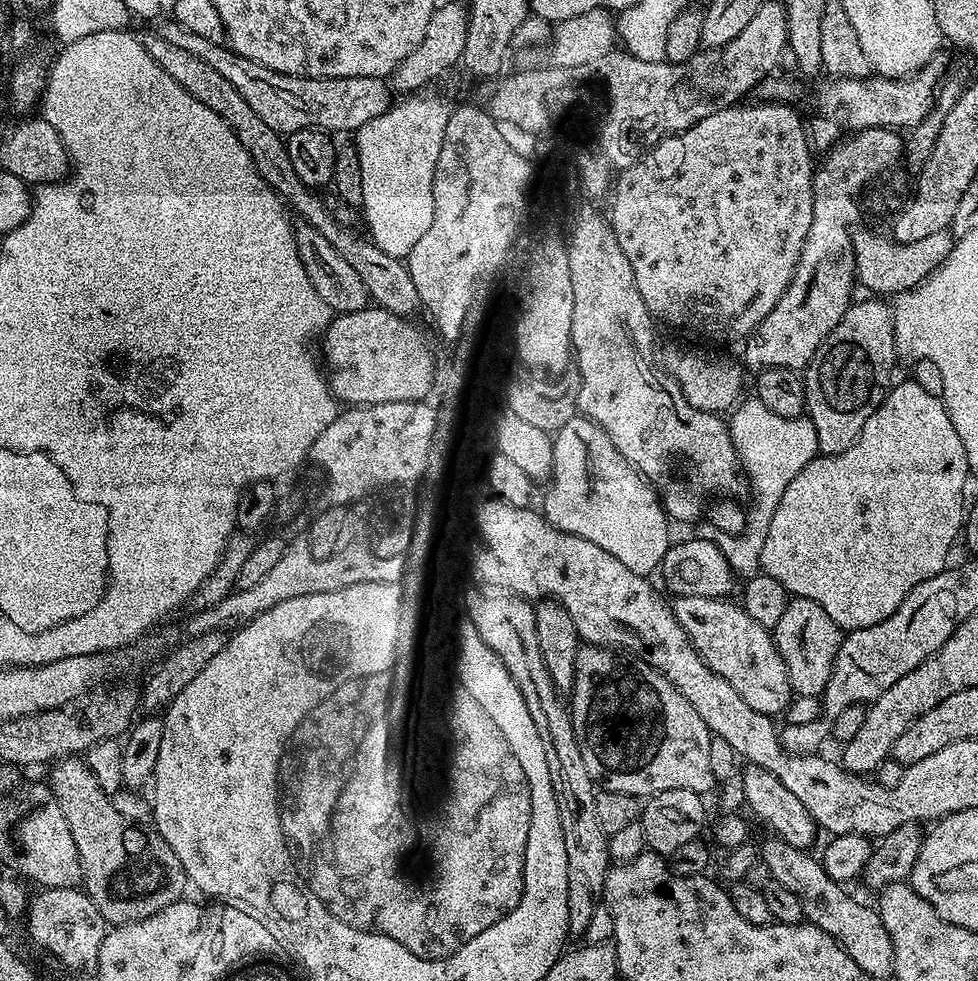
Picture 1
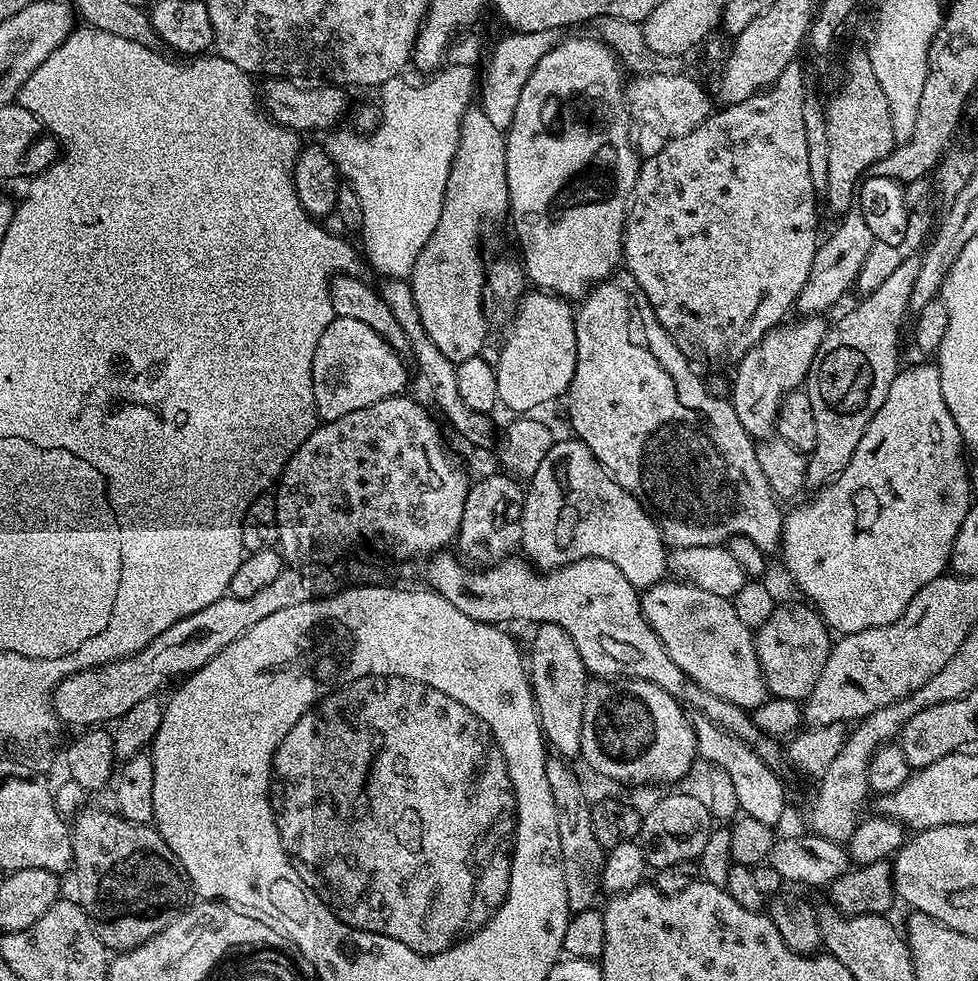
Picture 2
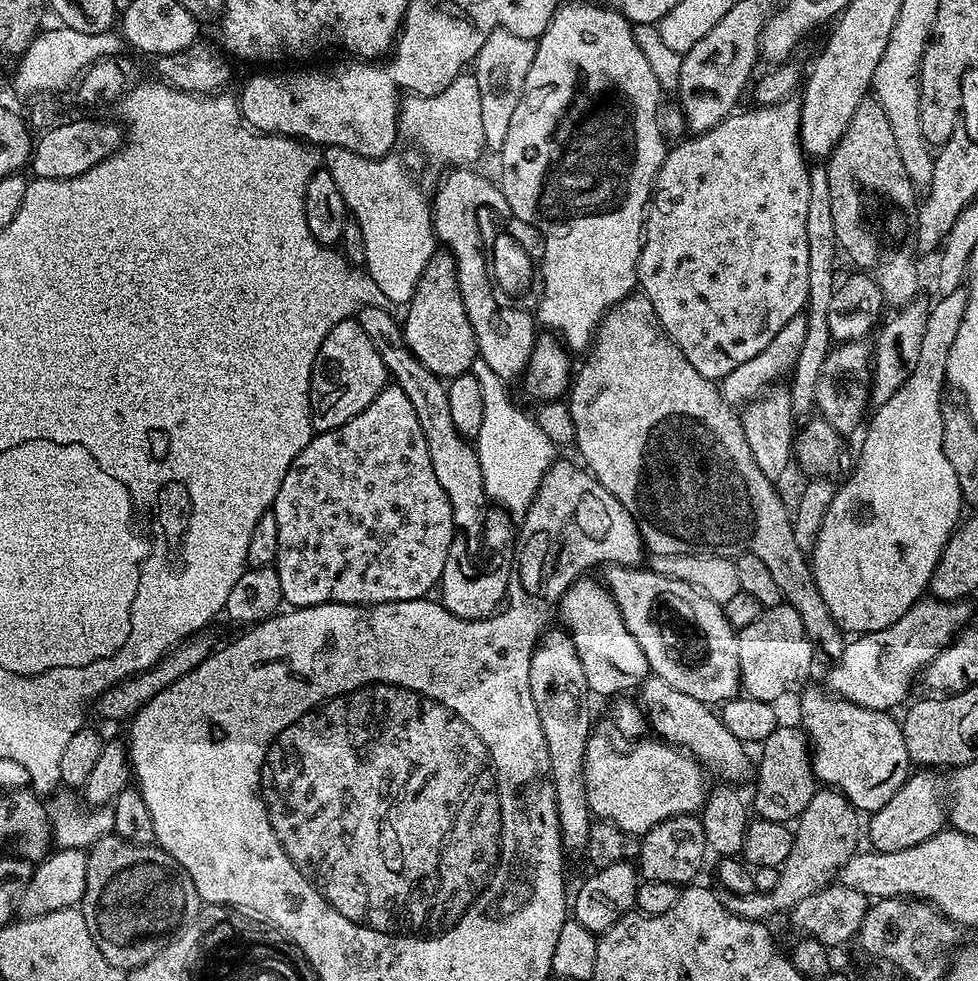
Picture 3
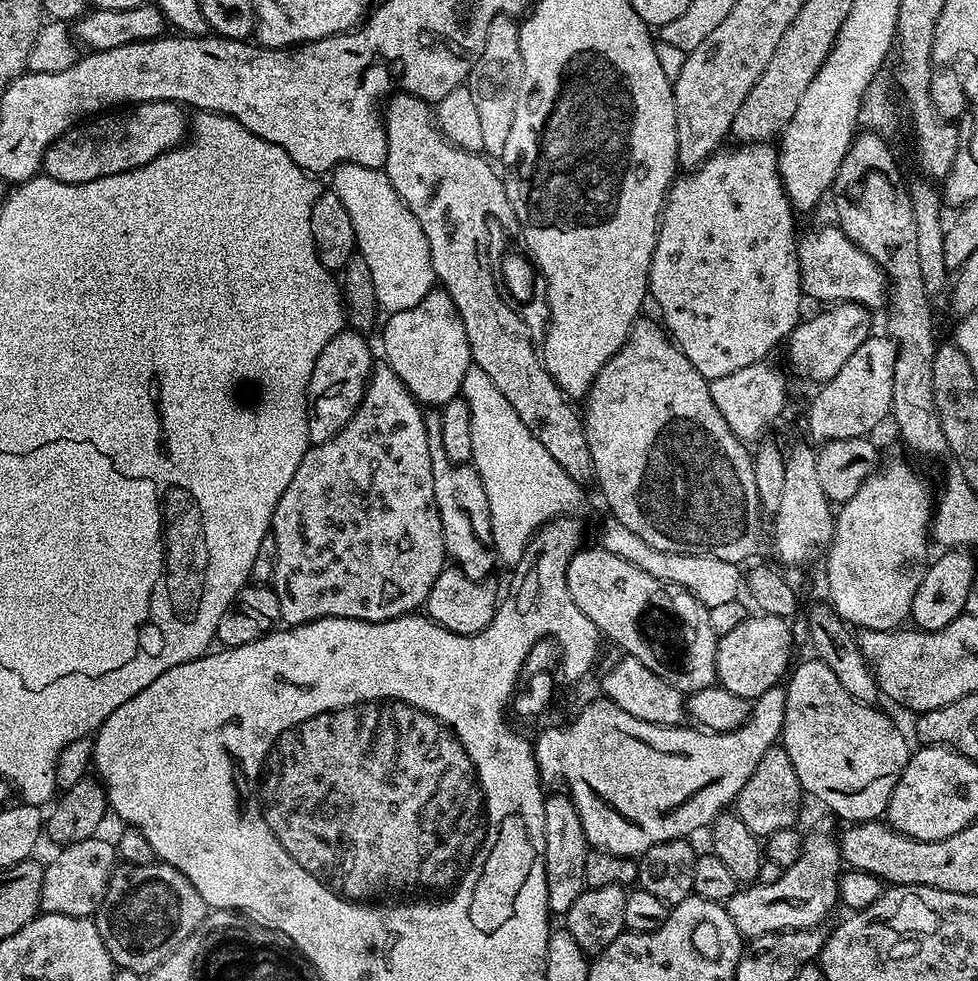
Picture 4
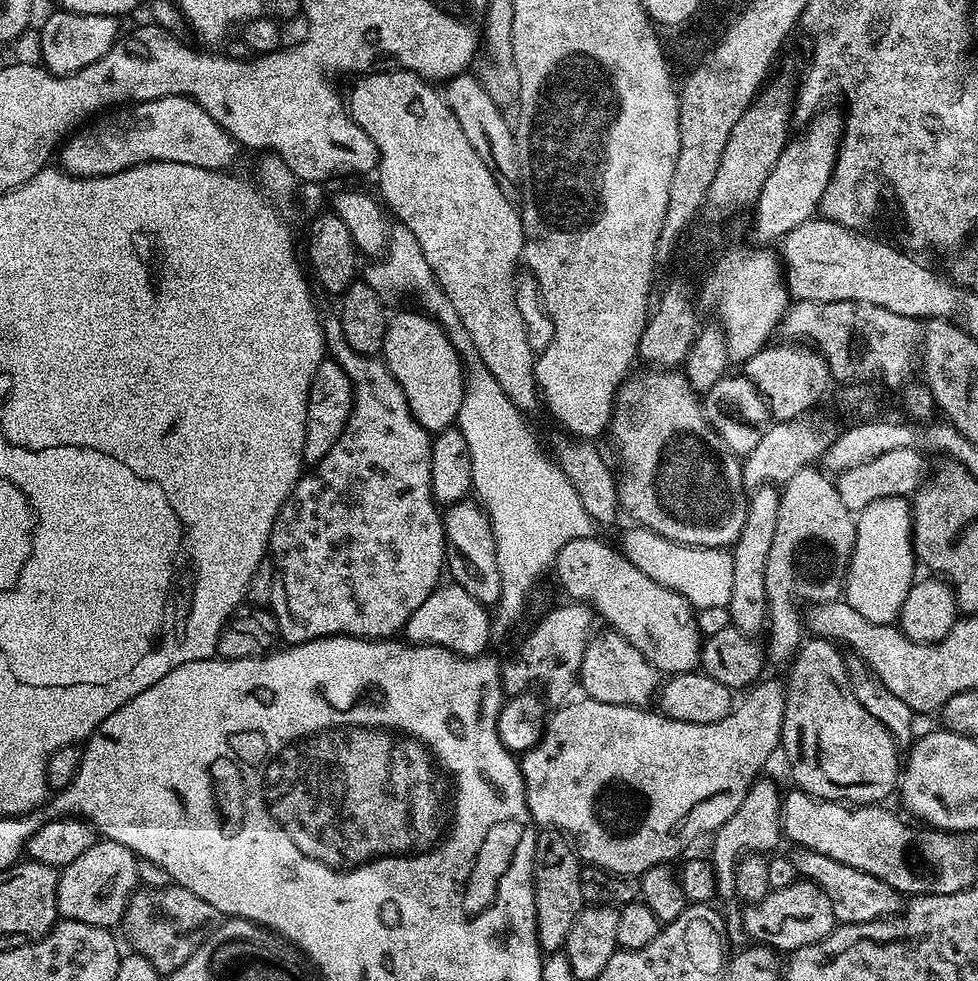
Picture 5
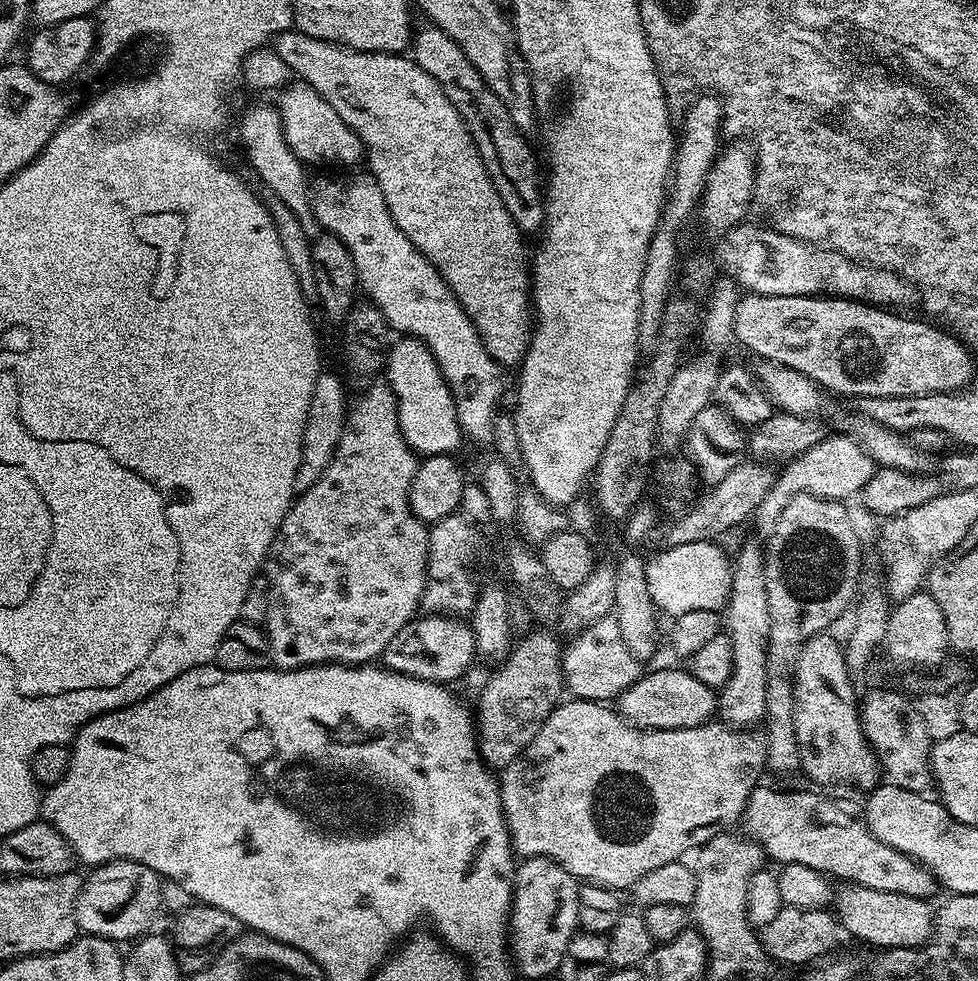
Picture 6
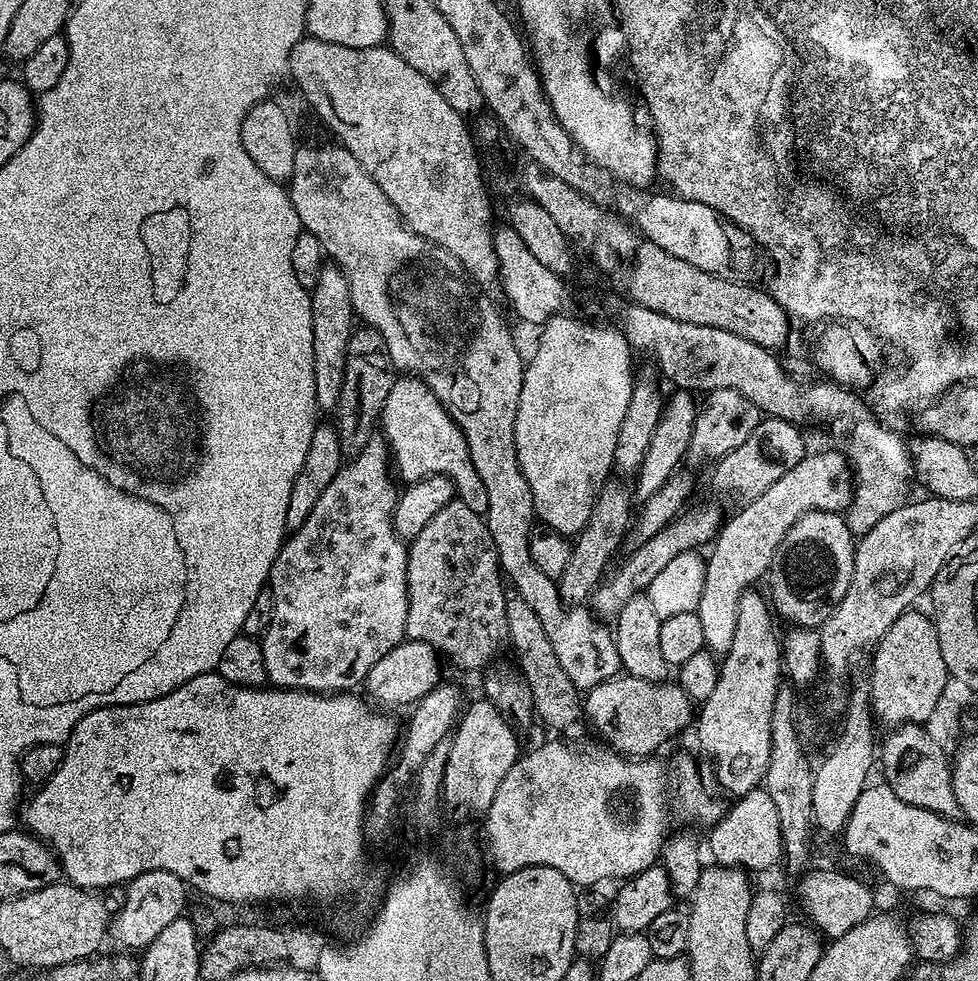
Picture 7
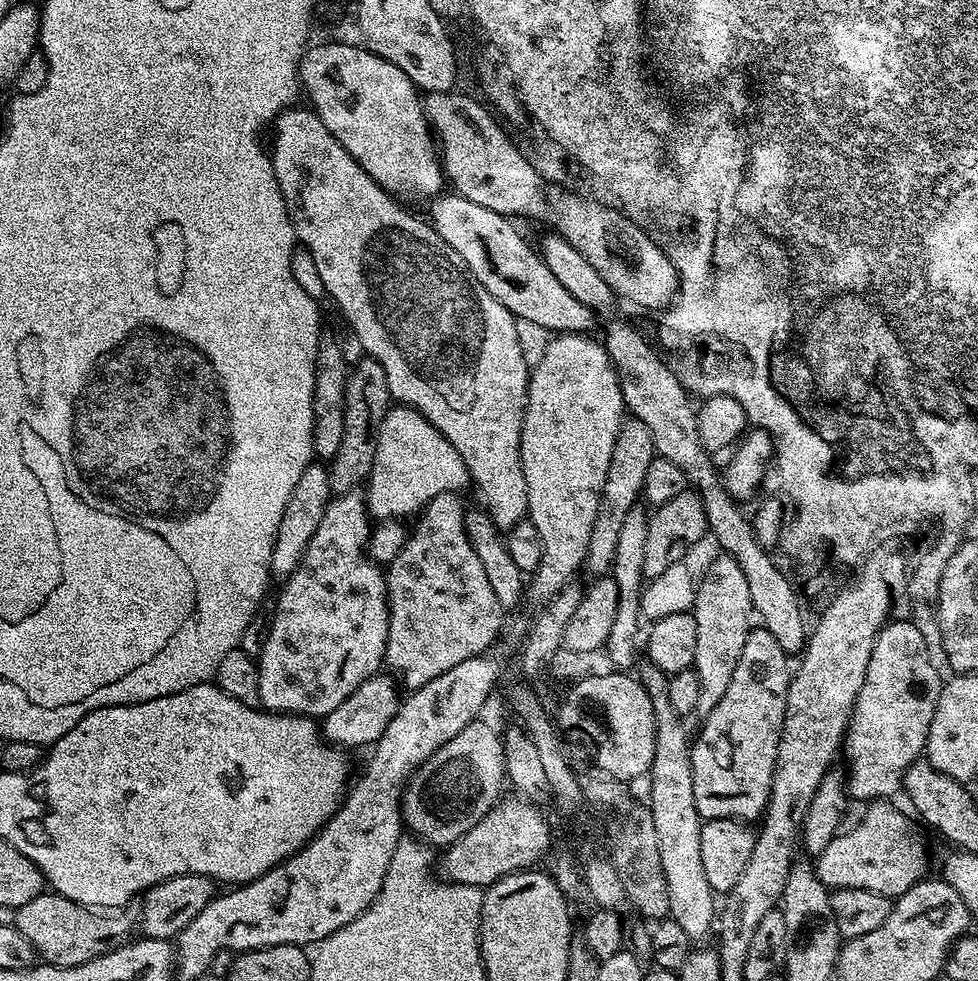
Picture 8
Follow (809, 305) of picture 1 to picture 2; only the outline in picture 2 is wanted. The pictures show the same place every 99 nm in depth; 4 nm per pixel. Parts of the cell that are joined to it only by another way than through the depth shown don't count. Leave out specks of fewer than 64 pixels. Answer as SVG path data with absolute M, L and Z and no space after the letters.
M801 315L797 319L781 322L769 330L734 368L736 377L732 380L730 393L734 414L738 414L738 422L746 426L757 442L763 442L775 433L781 402L807 381L811 364L828 333L829 325L824 324L823 315Z

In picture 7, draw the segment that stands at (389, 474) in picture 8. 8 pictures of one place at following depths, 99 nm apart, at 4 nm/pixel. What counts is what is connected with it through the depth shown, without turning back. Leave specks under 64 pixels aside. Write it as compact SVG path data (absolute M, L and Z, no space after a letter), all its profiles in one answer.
M407 374L401 375L394 382L386 406L382 406L379 431L388 445L390 464L395 475L405 485L418 482L427 476L445 476L456 488L456 495L470 510L481 514L487 513L486 486L470 462L470 450L462 430L450 418L450 414L434 398L434 394L421 380Z

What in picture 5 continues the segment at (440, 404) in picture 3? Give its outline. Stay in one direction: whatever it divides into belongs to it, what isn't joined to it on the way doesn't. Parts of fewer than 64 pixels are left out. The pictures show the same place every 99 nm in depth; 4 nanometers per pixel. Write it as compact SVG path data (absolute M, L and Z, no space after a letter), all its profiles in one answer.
M465 498L447 505L442 516L446 541L446 572L457 584L486 606L500 603L502 577L498 574L498 554L494 550L494 534L488 513L475 499Z

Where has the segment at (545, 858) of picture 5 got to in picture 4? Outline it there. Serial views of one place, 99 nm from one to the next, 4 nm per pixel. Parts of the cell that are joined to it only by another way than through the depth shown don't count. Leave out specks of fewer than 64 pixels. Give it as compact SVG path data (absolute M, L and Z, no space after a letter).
M567 794L545 795L544 817L546 818L546 890L548 906L553 913L565 914L573 906L574 900L586 889L586 854L590 845L582 830L582 818Z

